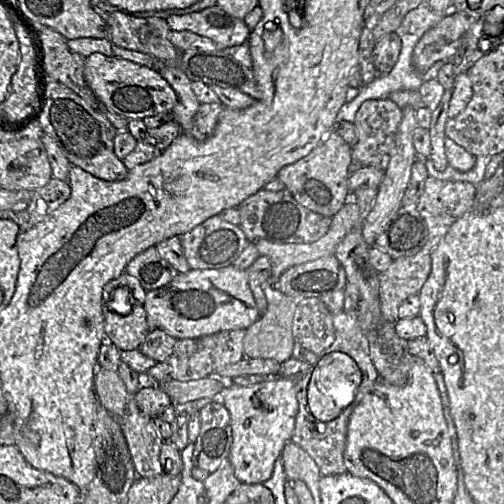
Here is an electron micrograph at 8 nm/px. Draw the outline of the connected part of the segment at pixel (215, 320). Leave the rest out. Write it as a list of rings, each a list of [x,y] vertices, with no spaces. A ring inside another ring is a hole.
[[[229,265],[217,269],[190,269],[165,286],[147,292],[143,307],[150,330],[163,330],[176,338],[191,339],[221,331],[247,330],[260,317],[246,270]]]

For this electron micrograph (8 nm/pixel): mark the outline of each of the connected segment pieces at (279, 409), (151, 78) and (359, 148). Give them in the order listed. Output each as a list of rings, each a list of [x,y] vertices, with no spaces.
[[[270,377],[264,382],[246,387],[227,383],[219,393],[218,400],[212,401],[220,401],[230,413],[233,443],[228,460],[233,466],[236,478],[242,484],[262,484],[270,479],[275,463],[286,443],[291,441],[294,431],[299,410],[295,382],[281,377]]]
[[[93,53],[85,58],[84,79],[95,97],[111,112],[126,120],[170,112],[177,95],[160,72],[115,56]]]
[[[370,99],[359,107],[354,125],[357,132],[357,143],[352,147],[349,175],[360,168],[372,166],[385,171],[392,151],[395,148],[396,134],[403,116],[403,109],[389,99]]]

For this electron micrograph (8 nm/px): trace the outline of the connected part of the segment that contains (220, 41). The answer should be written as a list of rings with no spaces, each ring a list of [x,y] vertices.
[[[217,4],[199,12],[170,16],[166,22],[172,31],[191,31],[211,39],[220,50],[246,43],[251,33],[244,20],[229,15]]]

